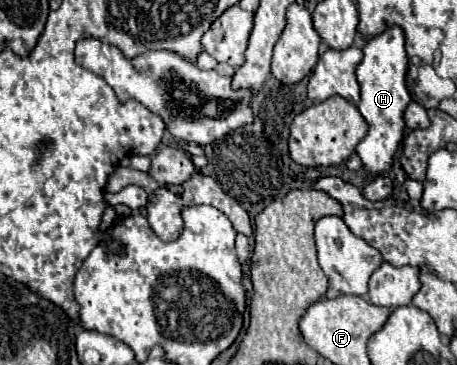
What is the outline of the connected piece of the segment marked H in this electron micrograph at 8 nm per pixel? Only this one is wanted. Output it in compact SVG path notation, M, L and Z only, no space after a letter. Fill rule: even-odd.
M398 26L370 38L364 44L364 60L360 62L356 76L362 88L362 98L358 102L360 114L368 122L368 134L356 146L356 154L362 160L362 166L368 174L380 174L390 168L394 154L404 138L404 110L410 104L410 92L406 88L406 68L408 58L404 52L404 34Z

